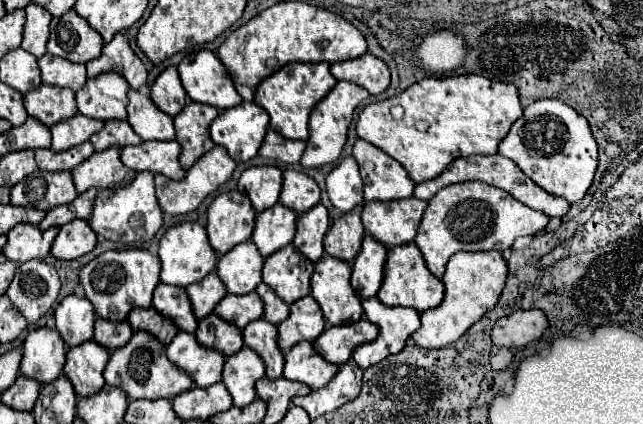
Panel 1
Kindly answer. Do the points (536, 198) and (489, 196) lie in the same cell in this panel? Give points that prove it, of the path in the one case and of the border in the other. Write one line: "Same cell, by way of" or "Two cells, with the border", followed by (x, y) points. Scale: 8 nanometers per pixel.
Two cells, with the border (467, 181), (483, 181), (488, 185), (499, 187), (510, 193), (514, 199), (521, 201), (532, 209), (542, 211), (542, 213), (545, 213), (550, 218)

